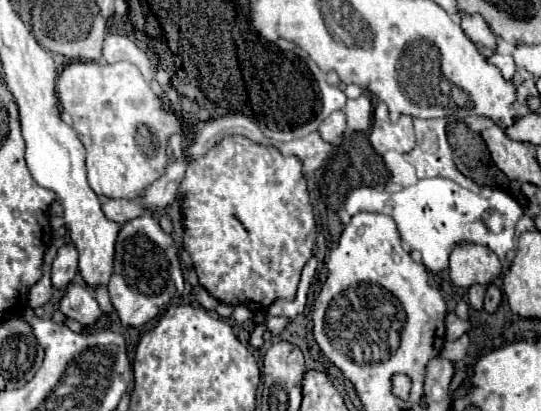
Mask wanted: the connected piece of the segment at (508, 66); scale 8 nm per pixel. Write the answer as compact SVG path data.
M495 53L491 59L487 59L489 63L493 63L493 65L497 65L499 67L499 71L503 73L503 77L505 79L511 79L513 75L515 75L515 61L513 61L513 57L509 57L509 55L499 55L499 53Z

